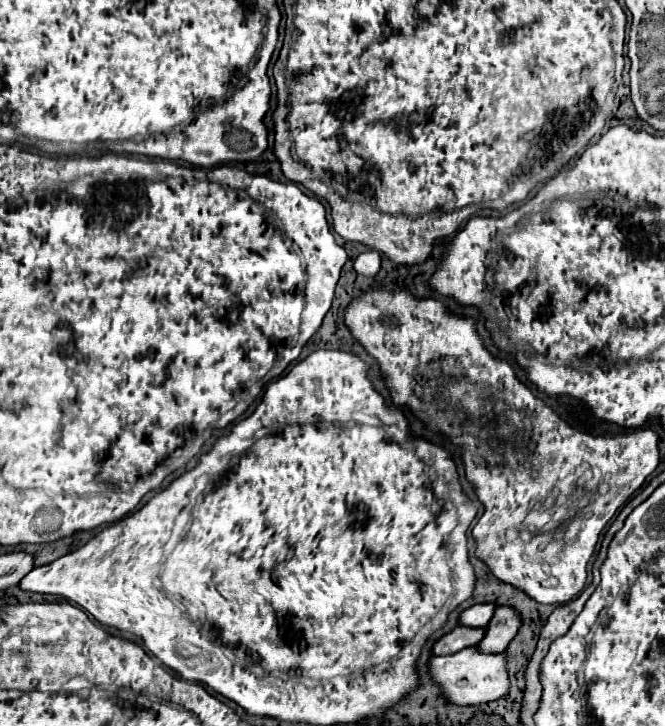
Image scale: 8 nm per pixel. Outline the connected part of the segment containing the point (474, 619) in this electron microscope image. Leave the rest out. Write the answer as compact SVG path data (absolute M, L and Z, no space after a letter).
M473 605L459 615L459 625L465 627L485 627L495 611L495 605Z

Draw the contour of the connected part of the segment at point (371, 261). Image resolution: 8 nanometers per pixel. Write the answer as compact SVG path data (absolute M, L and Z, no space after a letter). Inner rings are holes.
M366 250L355 259L353 263L353 269L359 273L359 275L365 275L365 277L375 277L381 269L381 257L376 250Z

